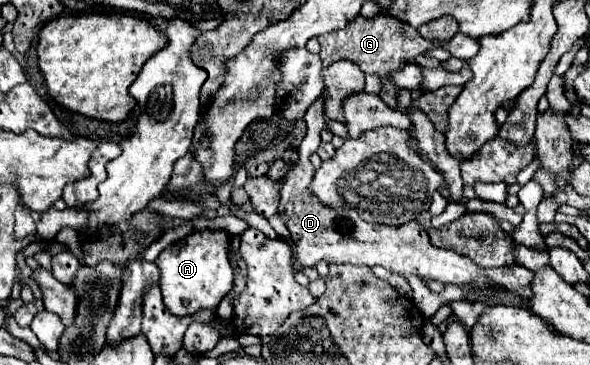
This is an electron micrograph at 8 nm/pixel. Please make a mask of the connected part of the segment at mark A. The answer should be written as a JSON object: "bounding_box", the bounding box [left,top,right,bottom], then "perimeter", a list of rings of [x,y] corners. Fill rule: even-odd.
{"bounding_box":[156,231,232,317],"perimeter":[[[194,231],[188,237],[166,247],[156,265],[160,269],[160,289],[164,303],[172,315],[186,317],[202,309],[214,311],[222,297],[232,289],[232,267],[228,263],[228,233],[224,231]]]}

